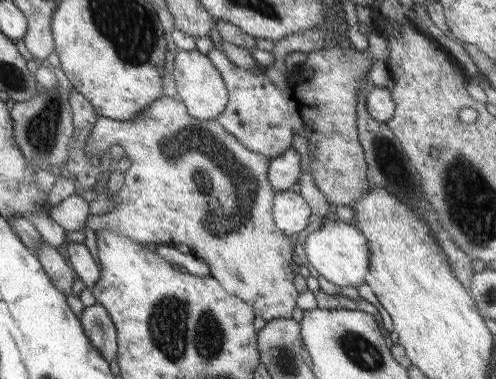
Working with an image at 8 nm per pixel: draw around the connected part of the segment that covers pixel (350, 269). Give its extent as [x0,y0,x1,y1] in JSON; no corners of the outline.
[303,220,369,292]

